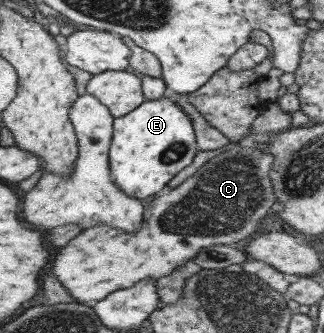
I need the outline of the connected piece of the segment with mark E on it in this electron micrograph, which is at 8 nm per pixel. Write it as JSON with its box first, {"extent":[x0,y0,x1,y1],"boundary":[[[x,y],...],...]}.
{"extent":[107,95,197,203],"boundary":[[[169,95],[144,101],[127,115],[112,121],[112,138],[107,152],[109,177],[121,191],[144,203],[155,194],[164,191],[167,182],[188,166],[197,152],[192,122],[180,108],[180,99],[177,95]]]}

